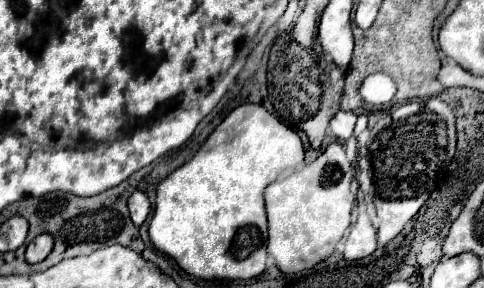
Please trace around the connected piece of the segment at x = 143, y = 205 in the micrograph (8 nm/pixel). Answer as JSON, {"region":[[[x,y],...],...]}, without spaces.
{"region":[[[136,190],[136,192],[128,198],[128,210],[130,210],[132,222],[134,222],[136,226],[140,226],[140,224],[148,218],[148,214],[150,214],[150,200],[148,200],[148,196],[146,196],[144,192]]]}

